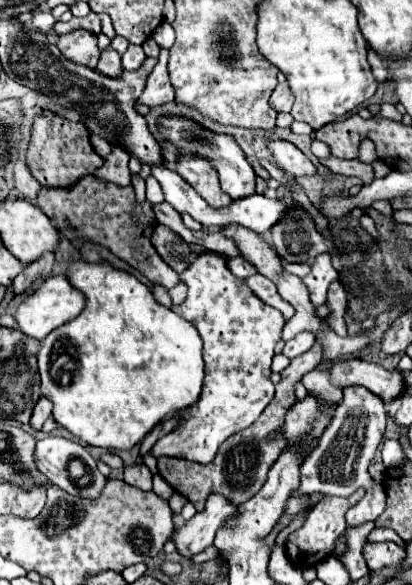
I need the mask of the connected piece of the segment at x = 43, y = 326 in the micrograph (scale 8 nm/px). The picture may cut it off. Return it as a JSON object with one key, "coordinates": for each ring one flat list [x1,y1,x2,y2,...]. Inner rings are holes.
{"coordinates":[[48,276,34,294,28,294,16,310,18,328,38,340,44,340,58,326,74,320,86,306,86,298,80,290,76,290,66,276]]}

